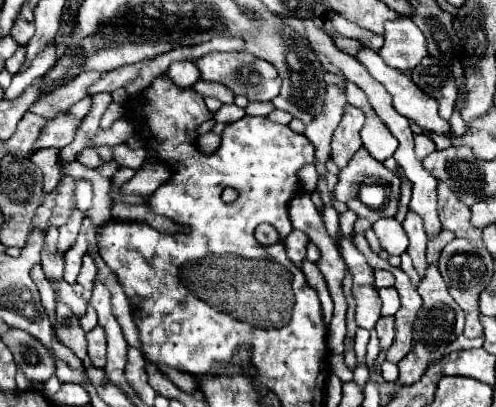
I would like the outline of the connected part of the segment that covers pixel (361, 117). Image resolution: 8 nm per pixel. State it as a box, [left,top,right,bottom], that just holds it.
[331,104,365,168]

